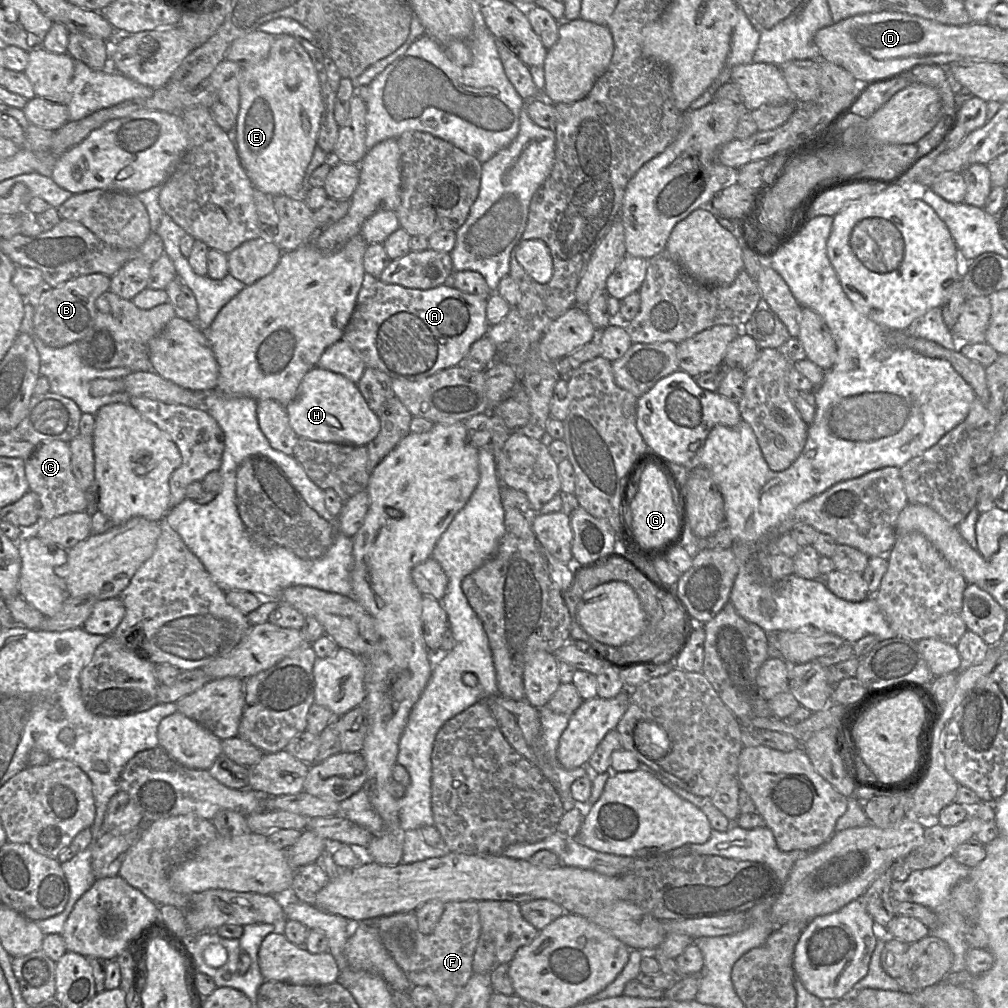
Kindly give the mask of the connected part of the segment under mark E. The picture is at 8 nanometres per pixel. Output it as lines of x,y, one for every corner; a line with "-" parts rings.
292,35
274,37
268,57
257,65
242,67
239,83
240,107
234,139
240,163
254,188
271,197
299,197
306,188
305,174
318,142
323,101
315,66
303,46

